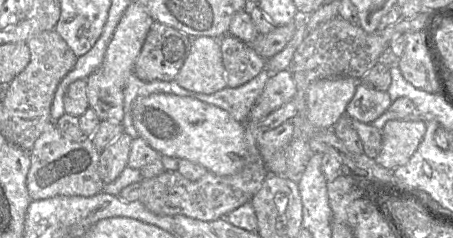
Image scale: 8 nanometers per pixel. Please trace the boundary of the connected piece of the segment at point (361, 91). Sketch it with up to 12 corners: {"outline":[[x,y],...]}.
{"outline":[[358,82],[346,115],[372,123],[391,105],[387,91]]}

